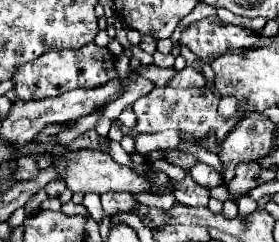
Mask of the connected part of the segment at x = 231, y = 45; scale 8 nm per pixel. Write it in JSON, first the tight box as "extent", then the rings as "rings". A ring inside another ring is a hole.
{"extent":[180,16,258,60],"rings":[[[212,16],[212,18],[204,18],[200,22],[190,24],[184,30],[180,42],[186,44],[198,58],[214,60],[220,54],[226,54],[230,50],[256,46],[258,36],[254,36],[252,30],[220,24],[218,18]]]}

